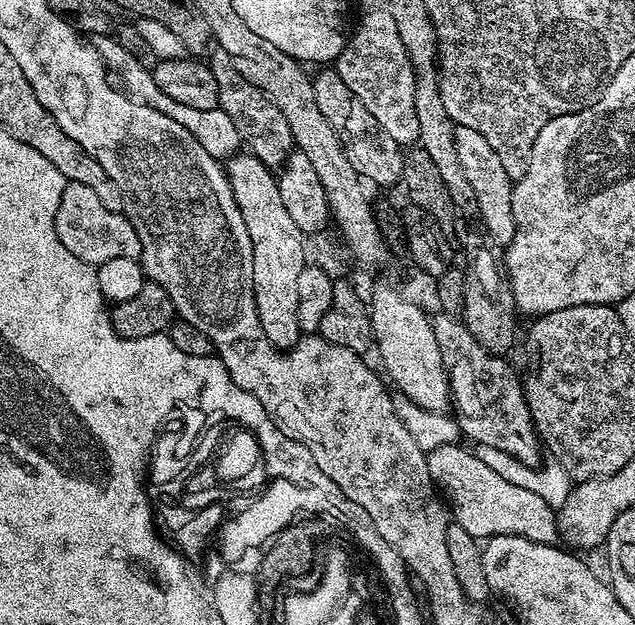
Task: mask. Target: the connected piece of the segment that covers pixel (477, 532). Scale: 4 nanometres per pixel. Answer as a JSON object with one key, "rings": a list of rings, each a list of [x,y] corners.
{"rings":[[[458,442],[443,444],[426,452],[426,456],[429,477],[445,496],[454,522],[459,523],[465,533],[480,541],[492,539],[494,535],[516,535],[538,543],[560,542],[556,508],[537,497],[537,493],[521,489],[521,485],[509,485],[509,481],[489,469],[474,450],[466,451],[461,446]]]}

